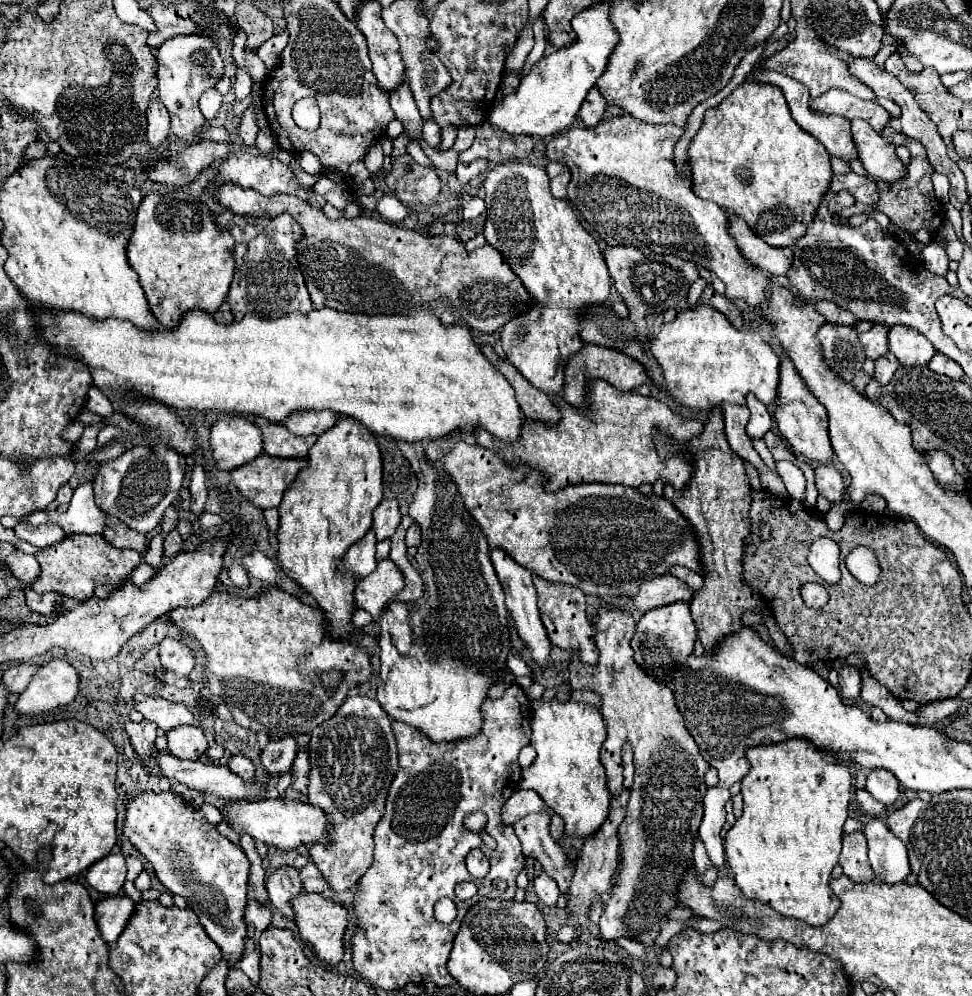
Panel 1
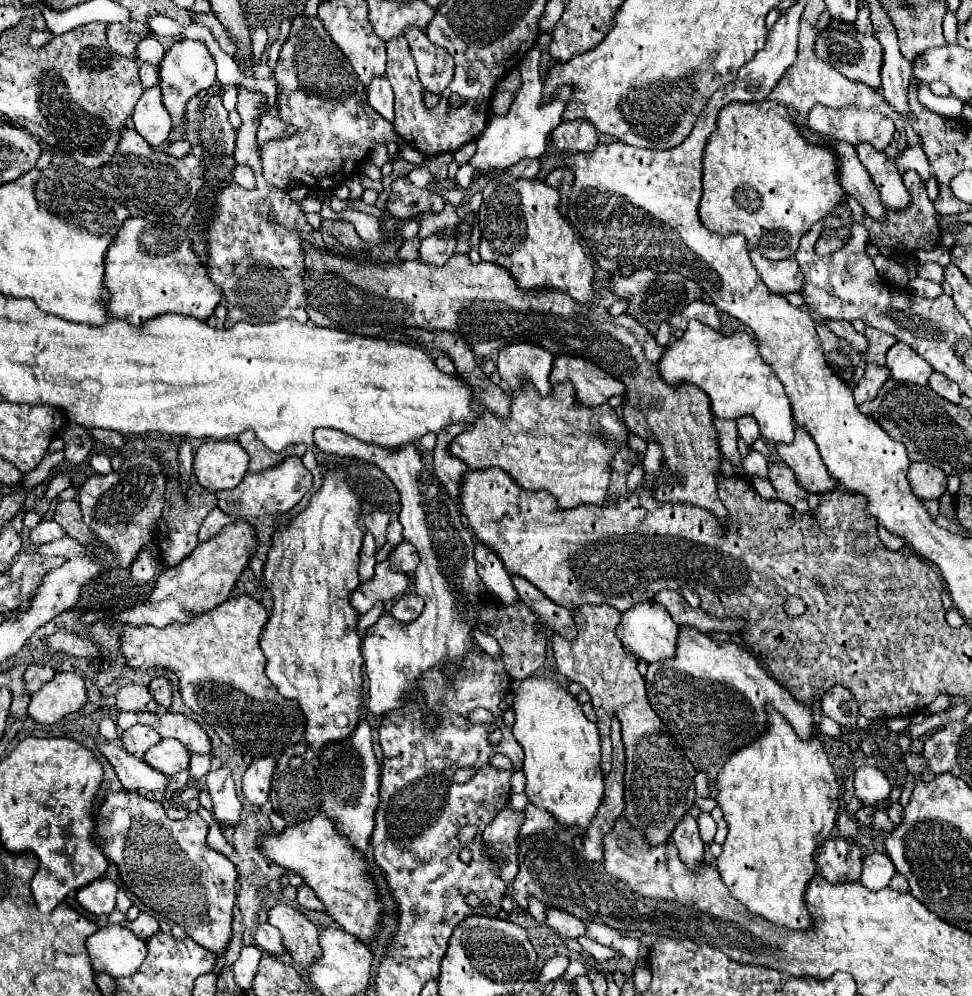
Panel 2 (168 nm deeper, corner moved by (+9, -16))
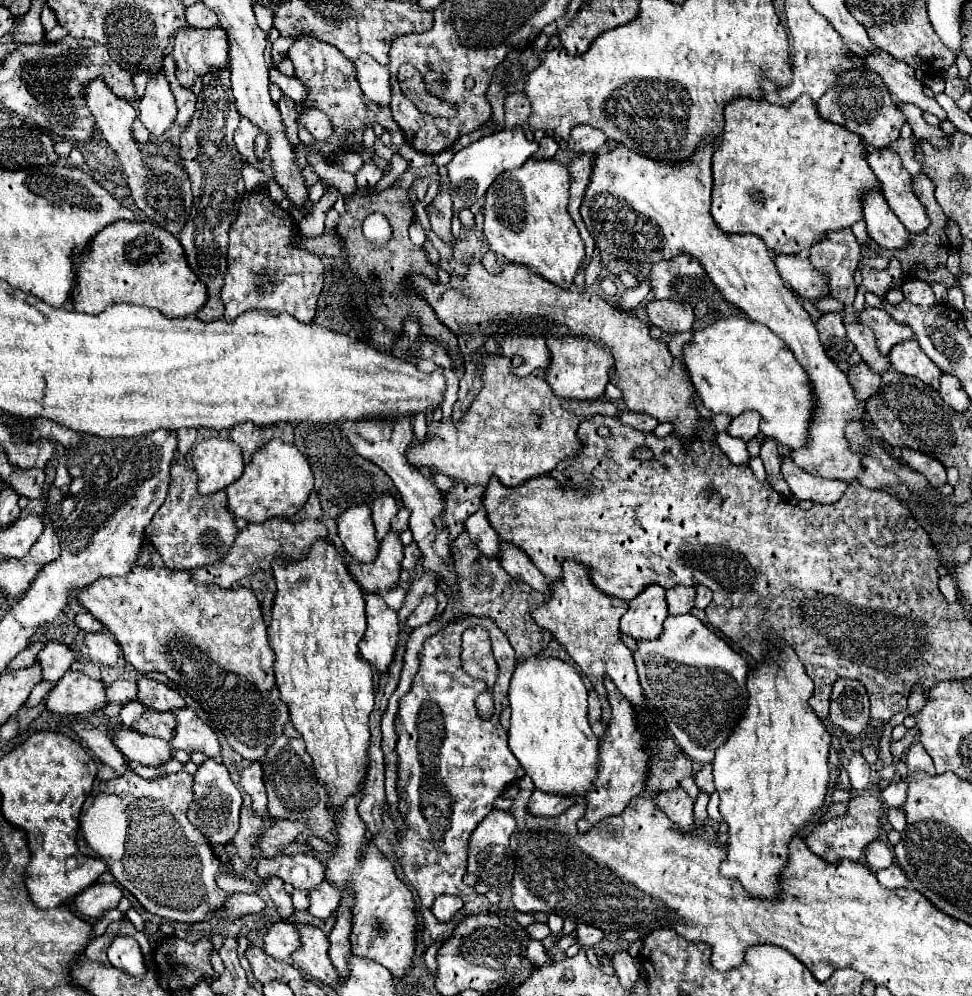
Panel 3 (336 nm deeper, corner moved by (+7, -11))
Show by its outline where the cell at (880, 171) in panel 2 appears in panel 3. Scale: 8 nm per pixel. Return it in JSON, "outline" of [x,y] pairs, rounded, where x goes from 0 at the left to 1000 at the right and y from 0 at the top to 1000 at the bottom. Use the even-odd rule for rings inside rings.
{"outline":[[[916,148],[895,150],[891,162],[901,174],[907,194],[922,218],[936,234],[949,234],[955,228],[955,218],[951,206],[938,192],[938,176],[928,168],[924,154]]]}

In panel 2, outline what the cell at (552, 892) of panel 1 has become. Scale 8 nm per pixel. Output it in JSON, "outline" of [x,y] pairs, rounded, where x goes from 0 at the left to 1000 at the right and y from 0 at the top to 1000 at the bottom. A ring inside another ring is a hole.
{"outline":[[[564,912],[562,928],[566,932],[572,932],[582,942],[591,942],[593,944],[593,942],[603,938],[603,928],[599,924],[586,920],[584,916],[574,916],[572,912]]]}

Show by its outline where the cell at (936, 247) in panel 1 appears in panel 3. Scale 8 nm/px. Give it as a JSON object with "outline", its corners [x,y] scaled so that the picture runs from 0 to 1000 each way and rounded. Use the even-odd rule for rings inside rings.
{"outline":[[[934,280],[930,286],[928,286],[928,292],[930,292],[930,298],[940,304],[940,306],[961,306],[963,304],[963,298],[957,290],[955,284],[949,284],[944,280]]]}

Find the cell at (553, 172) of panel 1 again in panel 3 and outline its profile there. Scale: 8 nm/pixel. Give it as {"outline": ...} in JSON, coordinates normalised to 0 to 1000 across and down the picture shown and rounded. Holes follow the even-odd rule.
{"outline":[[[597,154],[595,158],[588,160],[588,164],[584,166],[584,172],[586,172],[586,180],[588,180],[588,186],[586,186],[586,204],[584,204],[584,214],[588,216],[601,244],[603,244],[603,254],[605,258],[601,261],[600,268],[591,279],[591,284],[594,287],[602,286],[602,272],[605,268],[605,264],[609,262],[609,256],[611,256],[611,240],[607,238],[607,234],[603,232],[601,228],[601,222],[597,220],[597,204],[599,204],[599,198],[601,198],[601,190],[605,186],[605,180],[607,180],[607,172],[609,172],[609,160],[611,160],[611,154]]]}

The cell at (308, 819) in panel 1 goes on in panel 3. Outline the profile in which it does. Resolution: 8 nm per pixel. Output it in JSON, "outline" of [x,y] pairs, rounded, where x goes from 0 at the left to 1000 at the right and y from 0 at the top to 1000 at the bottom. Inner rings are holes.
{"outline":[[[360,798],[352,810],[342,810],[342,818],[348,826],[348,846],[340,854],[335,868],[335,885],[346,889],[350,895],[360,895],[366,903],[362,911],[362,957],[381,961],[395,969],[405,981],[416,981],[426,961],[426,937],[428,919],[426,903],[420,891],[407,881],[403,866],[387,852],[379,842],[374,824],[368,818],[368,806]]]}

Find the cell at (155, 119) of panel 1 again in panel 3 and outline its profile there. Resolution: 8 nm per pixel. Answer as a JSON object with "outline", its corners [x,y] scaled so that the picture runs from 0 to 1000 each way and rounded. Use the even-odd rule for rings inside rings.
{"outline":[[[158,75],[154,79],[148,97],[142,101],[142,119],[160,138],[165,138],[179,123],[181,101],[169,75]]]}

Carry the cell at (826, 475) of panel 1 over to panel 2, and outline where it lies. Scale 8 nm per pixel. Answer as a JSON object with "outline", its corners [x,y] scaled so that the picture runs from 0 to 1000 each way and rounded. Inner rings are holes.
{"outline":[[[792,464],[790,466],[790,476],[792,476],[794,488],[798,490],[800,502],[817,508],[819,502],[833,498],[831,494],[825,494],[825,490],[821,490],[817,474],[807,464]]]}

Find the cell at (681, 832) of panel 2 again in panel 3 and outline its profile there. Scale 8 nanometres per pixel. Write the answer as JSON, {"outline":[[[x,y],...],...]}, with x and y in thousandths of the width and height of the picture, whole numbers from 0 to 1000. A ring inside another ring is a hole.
{"outline":[[[698,790],[691,794],[683,794],[675,800],[675,806],[698,832],[708,834],[714,830],[714,816],[712,816],[714,806],[704,792]]]}

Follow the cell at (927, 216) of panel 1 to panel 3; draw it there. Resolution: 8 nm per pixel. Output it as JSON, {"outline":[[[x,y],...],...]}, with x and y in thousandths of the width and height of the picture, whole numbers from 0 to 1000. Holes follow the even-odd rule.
{"outline":[[[944,174],[944,176],[938,178],[938,184],[940,184],[940,194],[942,194],[942,198],[944,198],[944,200],[949,202],[949,206],[953,208],[953,214],[955,214],[955,220],[957,220],[957,228],[955,228],[951,234],[947,234],[947,236],[936,234],[934,246],[932,246],[930,250],[920,250],[920,252],[909,250],[909,248],[905,250],[905,246],[899,244],[899,240],[893,240],[893,250],[897,250],[899,254],[903,254],[903,256],[907,256],[907,258],[912,258],[912,260],[922,258],[922,260],[928,264],[928,268],[930,268],[934,280],[949,280],[949,282],[953,282],[953,284],[965,282],[965,284],[977,288],[977,286],[984,284],[981,276],[975,274],[975,272],[967,272],[967,270],[973,270],[973,258],[975,258],[975,250],[977,250],[977,244],[975,244],[975,238],[973,238],[973,222],[975,222],[975,218],[971,216],[969,208],[967,208],[967,206],[963,204],[963,200],[961,200],[961,184],[955,180],[955,176]]]}

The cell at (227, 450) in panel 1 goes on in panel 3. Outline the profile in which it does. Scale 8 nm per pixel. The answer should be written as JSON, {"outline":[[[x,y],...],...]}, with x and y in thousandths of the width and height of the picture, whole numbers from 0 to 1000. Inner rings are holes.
{"outline":[[[210,441],[198,453],[198,465],[204,475],[204,495],[216,497],[233,491],[247,481],[251,473],[249,453],[239,441]]]}

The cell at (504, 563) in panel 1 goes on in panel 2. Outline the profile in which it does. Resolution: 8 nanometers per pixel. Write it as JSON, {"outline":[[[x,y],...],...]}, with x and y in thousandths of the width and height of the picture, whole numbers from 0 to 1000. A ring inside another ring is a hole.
{"outline":[[[486,538],[488,542],[488,562],[490,562],[490,572],[494,582],[500,586],[500,590],[512,598],[512,602],[521,602],[521,606],[525,602],[533,602],[525,576],[519,570],[519,564],[512,560],[512,556],[502,550],[500,546],[496,546],[490,538]]]}

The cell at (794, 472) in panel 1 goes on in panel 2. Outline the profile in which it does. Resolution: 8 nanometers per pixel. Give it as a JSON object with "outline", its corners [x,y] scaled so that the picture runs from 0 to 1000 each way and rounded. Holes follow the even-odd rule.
{"outline":[[[774,452],[772,456],[763,458],[761,466],[763,466],[763,472],[767,476],[778,476],[782,480],[790,480],[790,464],[788,464],[788,460],[782,454]]]}

